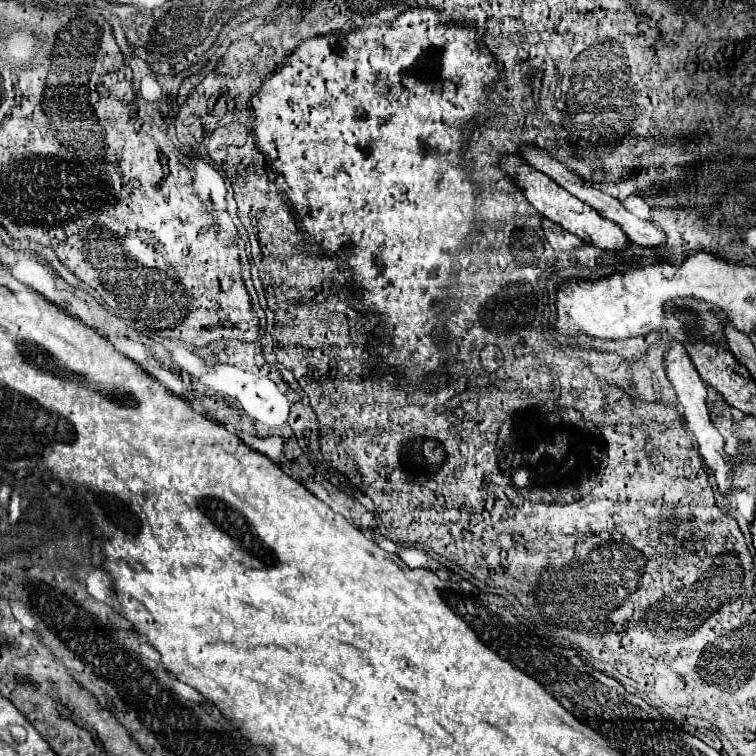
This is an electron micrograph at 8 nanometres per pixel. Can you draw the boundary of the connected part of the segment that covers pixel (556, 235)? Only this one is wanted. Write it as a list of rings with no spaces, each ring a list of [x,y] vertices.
[[[542,218],[542,230],[550,242],[550,246],[556,250],[556,252],[570,252],[574,248],[578,248],[578,242],[582,242],[582,238],[574,236],[572,232],[568,230],[562,230],[558,224],[552,224],[550,220]]]

